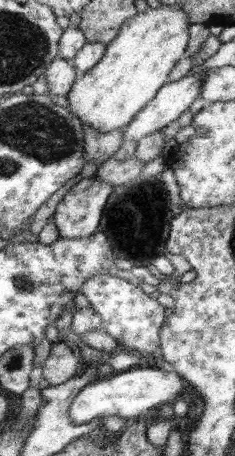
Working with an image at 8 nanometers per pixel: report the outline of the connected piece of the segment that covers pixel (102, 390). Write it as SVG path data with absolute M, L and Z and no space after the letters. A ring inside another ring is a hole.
M132 366L124 372L113 372L84 386L70 405L70 418L74 424L92 425L105 416L120 416L127 421L147 416L163 404L172 404L183 392L183 378L176 370L168 372L153 366L140 368Z

